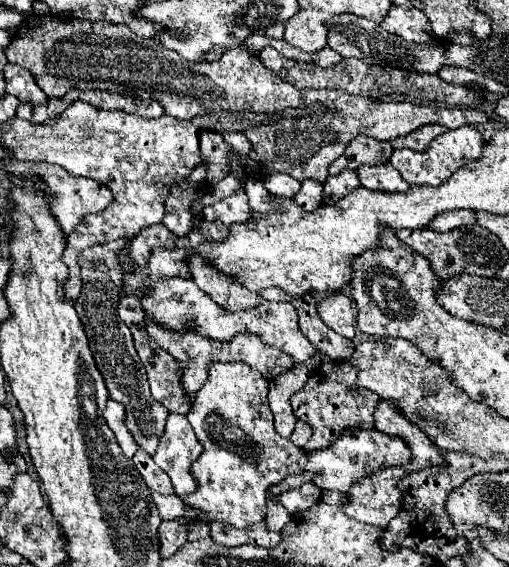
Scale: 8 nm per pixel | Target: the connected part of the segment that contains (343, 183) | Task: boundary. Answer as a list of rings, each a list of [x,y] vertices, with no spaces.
[[[342,171],[334,177],[328,177],[324,183],[324,203],[326,205],[334,205],[338,203],[342,197],[346,197],[348,193],[352,193],[356,187],[360,187],[356,171]]]

